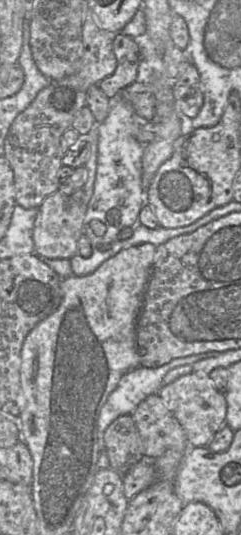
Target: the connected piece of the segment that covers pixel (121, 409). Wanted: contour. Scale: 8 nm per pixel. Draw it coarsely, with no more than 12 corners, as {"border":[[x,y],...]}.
{"border":[[218,356],[181,357],[160,367],[125,374],[98,418],[98,438],[118,417],[132,414],[159,393],[172,368]]}

